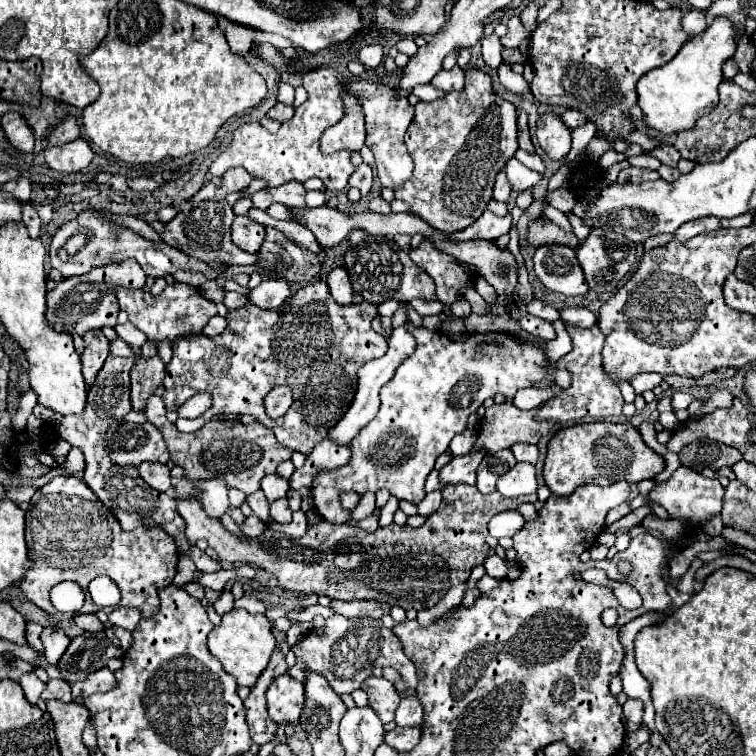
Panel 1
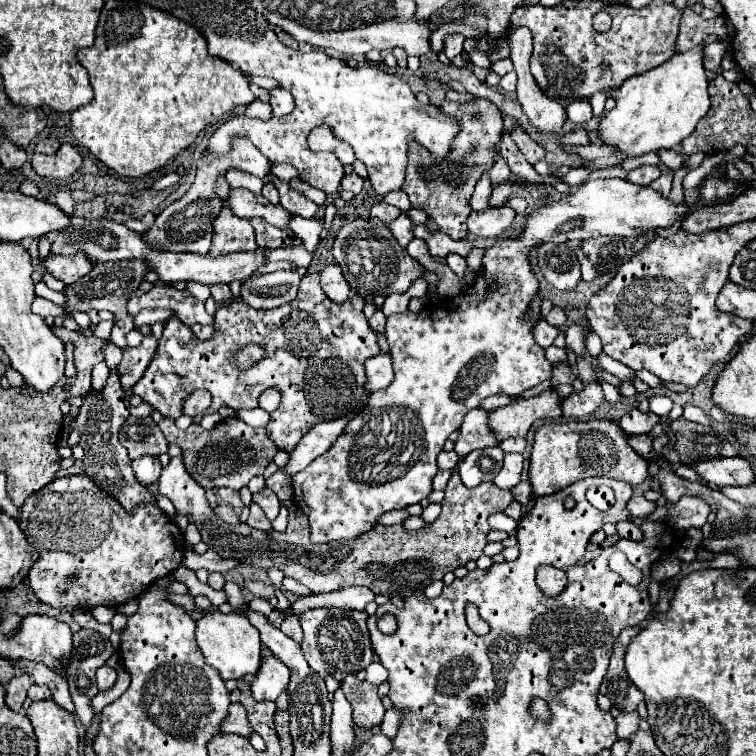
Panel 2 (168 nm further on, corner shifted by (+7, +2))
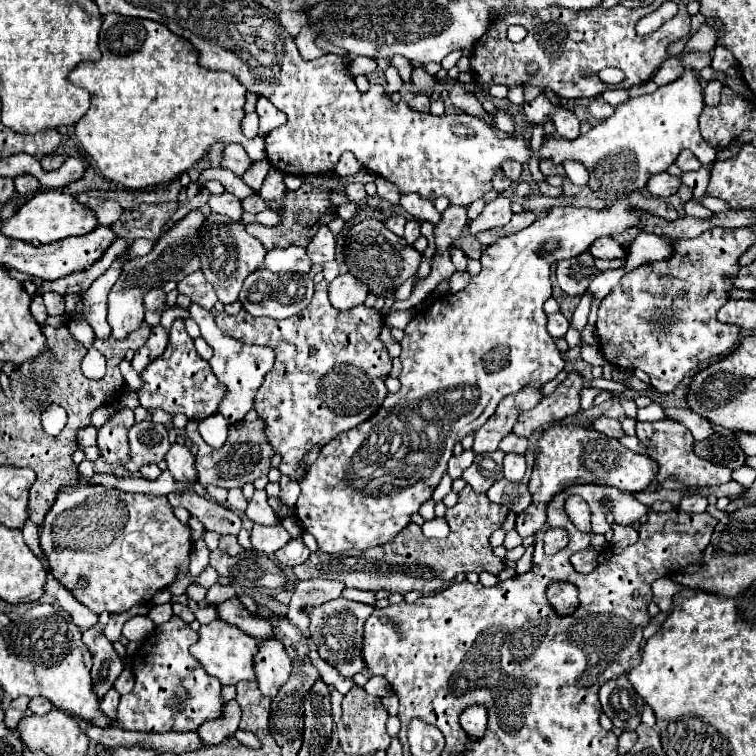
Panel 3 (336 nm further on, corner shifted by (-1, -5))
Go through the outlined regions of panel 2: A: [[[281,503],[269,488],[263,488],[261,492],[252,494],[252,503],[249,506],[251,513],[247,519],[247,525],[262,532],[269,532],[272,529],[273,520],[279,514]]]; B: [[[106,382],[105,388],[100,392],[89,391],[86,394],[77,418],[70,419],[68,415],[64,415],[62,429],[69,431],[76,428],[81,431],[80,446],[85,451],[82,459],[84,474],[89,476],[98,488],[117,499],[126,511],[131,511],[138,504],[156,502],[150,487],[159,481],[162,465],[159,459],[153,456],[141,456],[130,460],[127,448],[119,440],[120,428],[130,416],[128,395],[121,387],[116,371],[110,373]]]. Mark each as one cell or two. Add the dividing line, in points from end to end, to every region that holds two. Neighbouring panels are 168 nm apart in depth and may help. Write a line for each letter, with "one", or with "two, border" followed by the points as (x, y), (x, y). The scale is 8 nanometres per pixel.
A: two, border (252, 503), (259, 506), (271, 523)
B: two, border (132, 461), (131, 468), (134, 477), (149, 487)

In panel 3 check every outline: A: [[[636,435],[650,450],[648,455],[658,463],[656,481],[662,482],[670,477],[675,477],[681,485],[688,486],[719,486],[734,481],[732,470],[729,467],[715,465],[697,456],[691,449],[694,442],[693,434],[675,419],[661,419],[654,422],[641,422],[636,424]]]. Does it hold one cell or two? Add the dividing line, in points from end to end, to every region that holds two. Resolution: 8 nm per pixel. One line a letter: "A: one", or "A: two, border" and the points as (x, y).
A: one

